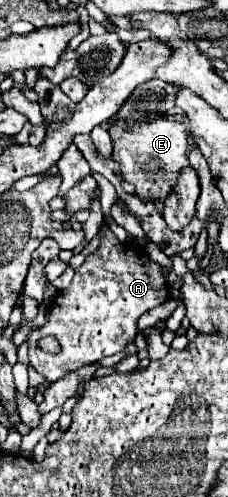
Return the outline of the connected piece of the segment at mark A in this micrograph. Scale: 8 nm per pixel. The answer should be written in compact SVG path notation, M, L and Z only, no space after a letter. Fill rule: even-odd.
M106 230L98 252L86 256L84 264L80 268L76 268L76 274L74 274L74 280L70 282L70 286L66 290L58 292L56 302L50 308L48 324L44 328L30 332L30 336L28 336L30 364L34 366L34 370L38 374L42 374L46 378L46 382L52 384L52 382L60 380L62 376L66 376L68 372L78 370L80 366L86 366L90 362L104 358L104 356L116 354L116 352L124 350L124 346L130 340L134 340L134 336L138 334L136 320L144 312L164 304L166 300L168 300L168 286L166 286L164 278L160 276L160 266L156 262L152 262L146 254L142 254L134 244L122 244L122 242L118 242L118 238L110 230ZM40 334L58 334L58 342L62 346L62 352L60 354L42 352L38 348Z

